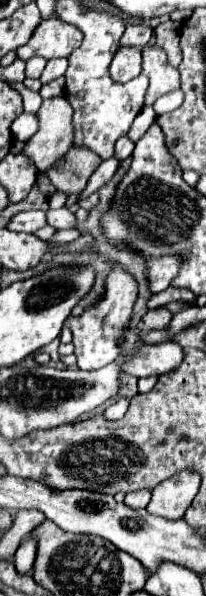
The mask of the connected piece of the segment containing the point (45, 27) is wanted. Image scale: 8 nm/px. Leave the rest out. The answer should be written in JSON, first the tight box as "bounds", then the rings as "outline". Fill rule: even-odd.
{"bounds":[17,19,83,61],"outline":[[[43,19],[35,29],[29,43],[17,49],[17,57],[27,61],[33,55],[51,59],[51,57],[69,57],[73,49],[77,49],[83,41],[83,33],[59,19]]]}

